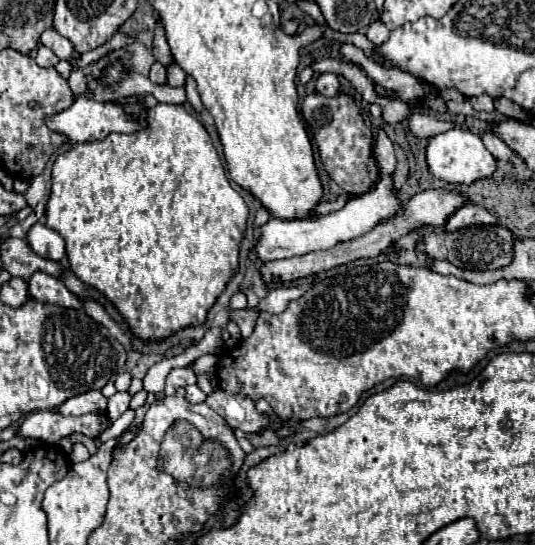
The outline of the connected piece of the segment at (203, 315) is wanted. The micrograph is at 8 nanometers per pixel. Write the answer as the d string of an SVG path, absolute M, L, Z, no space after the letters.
M157 104L149 112L149 126L133 132L133 134L109 134L105 140L93 142L91 146L73 146L69 152L59 154L57 160L53 162L53 172L51 172L51 196L45 208L47 216L47 226L55 232L59 232L65 240L65 252L69 258L69 268L75 272L75 276L87 284L97 288L125 318L131 334L143 342L159 342L175 332L187 328L187 326L203 326L207 320L209 308L217 302L219 294L225 290L229 278L237 272L239 268L239 244L245 236L245 226L247 226L247 204L235 192L225 176L225 168L221 164L219 154L215 152L211 138L203 124L185 112L181 106L171 106L171 104Z

